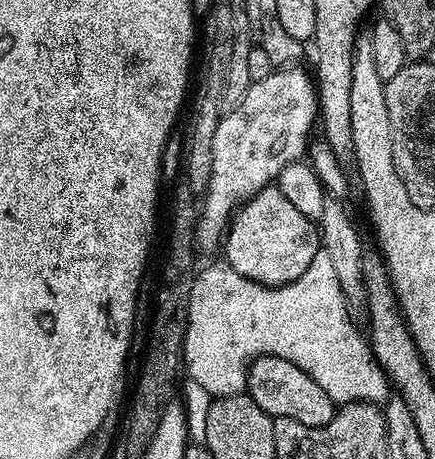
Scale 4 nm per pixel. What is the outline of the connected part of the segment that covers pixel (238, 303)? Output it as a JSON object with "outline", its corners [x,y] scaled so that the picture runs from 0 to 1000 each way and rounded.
{"outline":[[[736,545],[720,571],[710,571],[710,588],[701,588],[692,606],[641,627],[582,614],[545,597],[545,588],[536,588],[520,571],[485,575],[446,603],[430,671],[430,719],[416,793],[432,810],[428,817],[434,826],[471,841],[492,867],[552,861],[568,841],[570,795],[595,776],[655,780],[674,789],[674,797],[692,797],[692,806],[701,806],[701,815],[710,815],[710,824],[720,824],[720,832],[729,832],[729,841],[756,858],[772,885],[818,880],[825,871],[878,885],[903,858],[890,813],[862,786],[846,743],[837,734],[832,741],[823,719],[807,708],[809,682],[752,549]]]}

